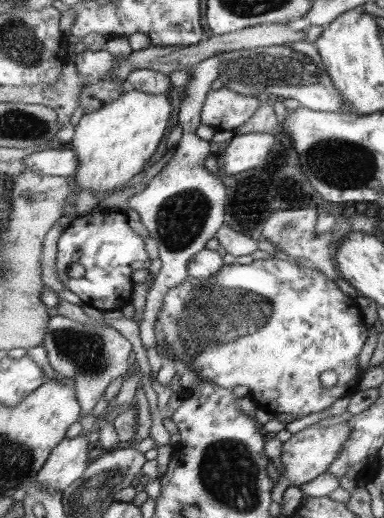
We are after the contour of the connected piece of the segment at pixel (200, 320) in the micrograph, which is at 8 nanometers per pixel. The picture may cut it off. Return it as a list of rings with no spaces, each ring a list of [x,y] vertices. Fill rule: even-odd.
[[[276,258],[254,260],[252,264],[247,266],[238,263],[234,265],[226,264],[226,267],[223,267],[208,279],[189,276],[184,282],[166,292],[160,313],[154,321],[155,346],[160,346],[160,344],[168,346],[168,352],[172,354],[172,358],[182,363],[190,362],[190,368],[196,370],[202,378],[208,378],[214,384],[224,388],[249,388],[254,402],[257,402],[260,409],[268,410],[274,415],[286,412],[286,414],[292,414],[296,419],[326,410],[338,398],[346,397],[346,392],[352,392],[358,386],[358,374],[360,374],[358,354],[360,354],[360,350],[366,342],[366,330],[368,328],[362,320],[362,314],[360,314],[360,308],[356,306],[356,302],[348,294],[342,294],[342,290],[332,282],[331,278],[326,278],[326,275],[318,269],[306,268],[298,262],[288,262],[288,260],[277,260]],[[326,370],[334,370],[338,376],[337,383],[331,388],[322,387],[320,383],[320,374],[326,372]]]

